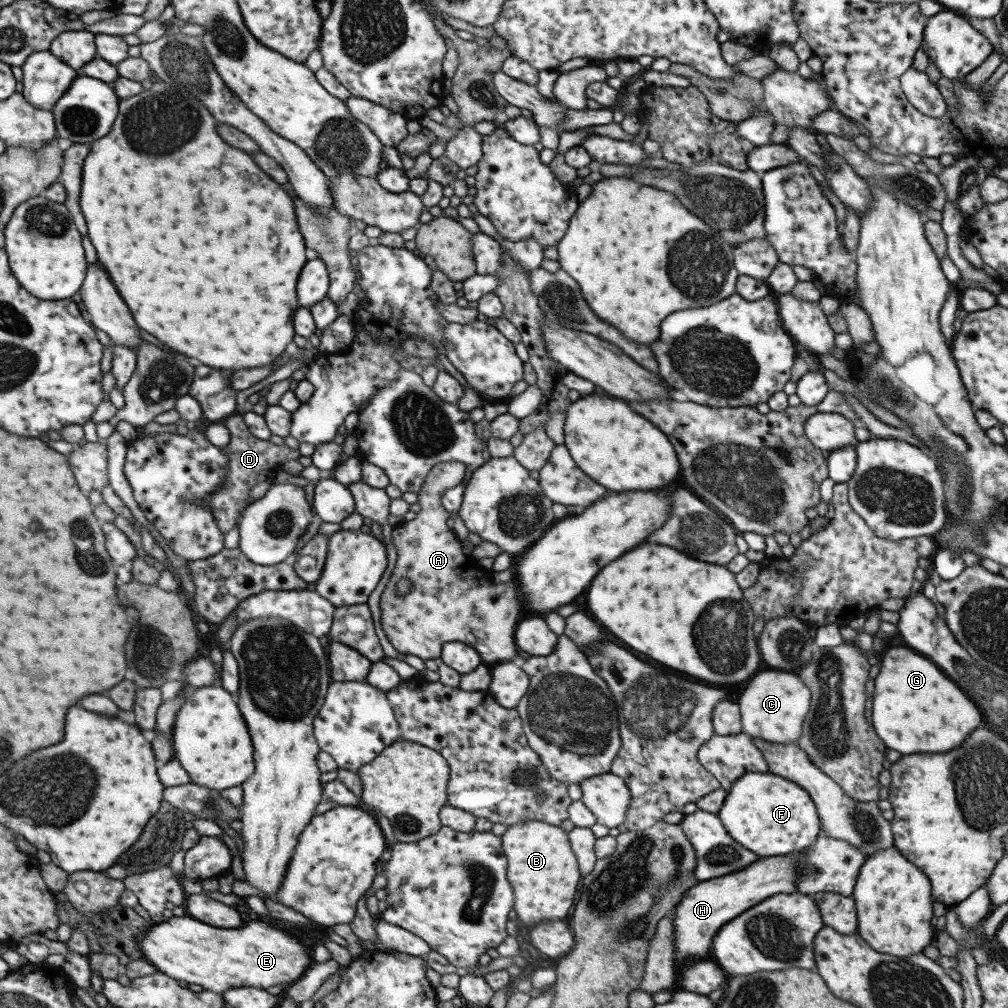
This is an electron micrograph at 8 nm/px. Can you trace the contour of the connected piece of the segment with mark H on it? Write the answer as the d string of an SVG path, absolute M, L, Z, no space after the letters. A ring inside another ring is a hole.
M800 854L784 856L784 858L762 858L756 864L748 866L746 870L740 870L736 874L728 874L728 876L722 876L722 878L716 877L707 881L699 881L692 888L689 888L673 911L673 925L675 926L674 962L676 962L676 965L682 967L686 963L710 957L710 950L713 938L716 936L716 930L720 930L726 922L730 922L732 918L736 918L742 912L746 912L754 904L760 904L764 898L774 896L774 894L792 894L792 892L796 892L796 880L798 880L796 862L798 862L798 858L800 858Z

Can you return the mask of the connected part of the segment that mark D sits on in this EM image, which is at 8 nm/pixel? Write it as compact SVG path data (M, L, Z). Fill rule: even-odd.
M242 413L230 415L224 420L223 425L230 433L230 442L221 448L228 457L227 477L223 485L215 490L215 494L212 493L211 497L205 500L205 504L213 512L217 527L226 535L232 528L237 527L238 517L247 506L252 487L265 480L272 481L272 478L282 470L283 462L298 460L301 454L298 449L290 449L284 443L276 445L269 440L256 438L246 426Z

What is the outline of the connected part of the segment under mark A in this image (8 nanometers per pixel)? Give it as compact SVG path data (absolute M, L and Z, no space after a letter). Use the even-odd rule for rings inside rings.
M441 462L435 464L424 479L417 492L420 511L416 520L408 520L394 526L392 542L398 554L395 568L380 597L380 623L388 640L398 653L416 656L422 661L440 658L445 642L463 642L472 646L482 663L505 663L519 661L521 653L515 641L516 626L526 616L524 602L520 602L520 590L515 581L495 583L492 571L482 570L480 565L470 566L476 559L464 554L461 541L448 527L446 520L453 516L442 504L441 496L445 490L457 487L464 478L466 465L463 462ZM402 578L409 578L412 590L405 596L396 594L396 583Z

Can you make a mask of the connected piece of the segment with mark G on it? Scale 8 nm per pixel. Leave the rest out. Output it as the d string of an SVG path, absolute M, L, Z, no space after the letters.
M892 648L882 654L880 674L876 678L874 690L874 708L872 708L872 724L876 734L884 740L884 744L892 750L902 754L916 754L916 752L948 752L966 740L966 736L978 728L982 722L982 714L978 706L952 682L948 680L940 668L918 656L908 648Z

